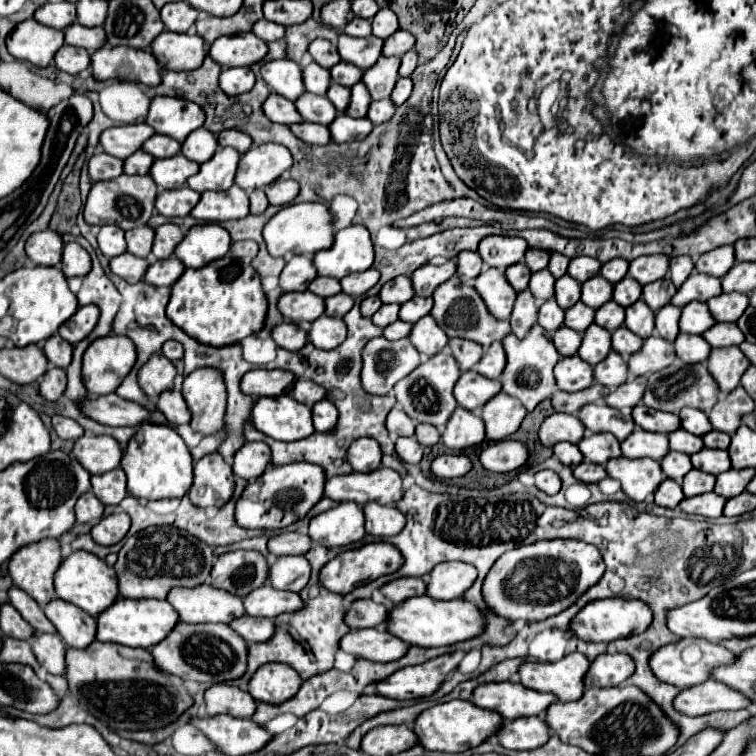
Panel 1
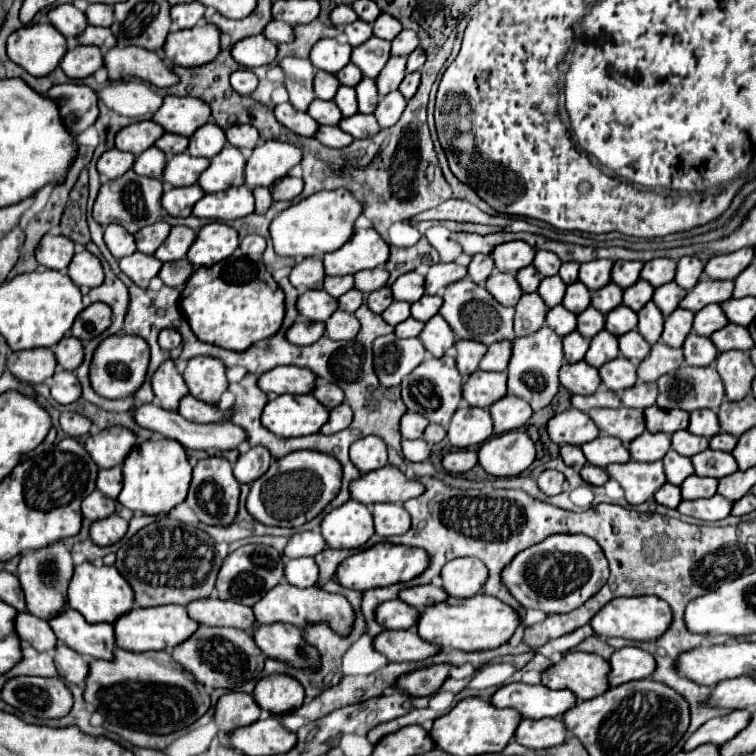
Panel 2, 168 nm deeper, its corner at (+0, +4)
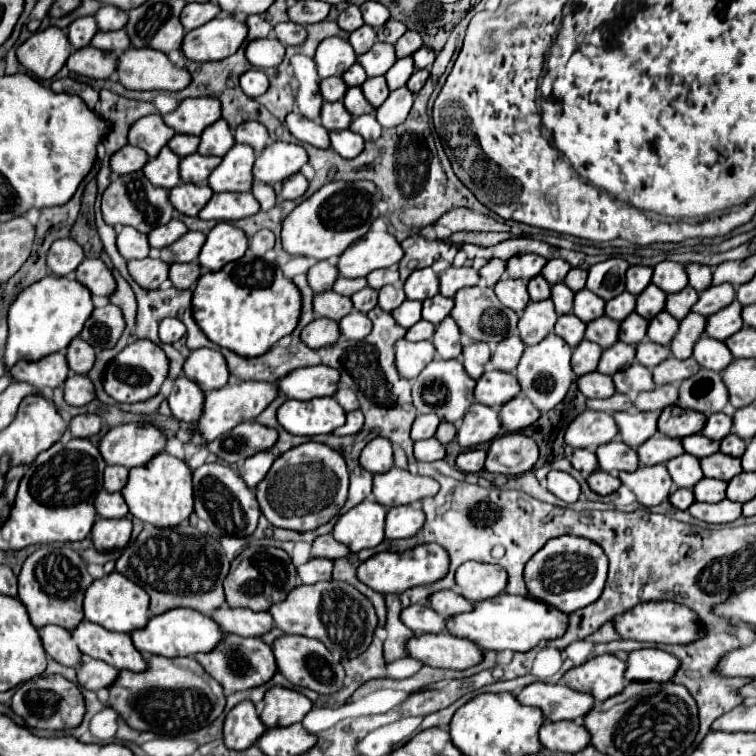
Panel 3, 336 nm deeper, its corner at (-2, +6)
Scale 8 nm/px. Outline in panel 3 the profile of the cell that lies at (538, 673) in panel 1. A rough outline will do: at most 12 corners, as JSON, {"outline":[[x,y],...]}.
{"outline":[[599,655],[561,681],[601,703],[623,691],[625,661]]}

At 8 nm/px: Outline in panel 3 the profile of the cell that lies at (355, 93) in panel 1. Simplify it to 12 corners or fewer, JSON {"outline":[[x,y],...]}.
{"outline":[[371,77],[361,85],[375,109],[389,95],[385,77]]}

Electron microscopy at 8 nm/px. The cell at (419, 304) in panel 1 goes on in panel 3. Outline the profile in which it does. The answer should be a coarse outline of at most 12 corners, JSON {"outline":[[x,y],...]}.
{"outline":[[453,299],[423,301],[423,319],[437,325],[453,309]]}

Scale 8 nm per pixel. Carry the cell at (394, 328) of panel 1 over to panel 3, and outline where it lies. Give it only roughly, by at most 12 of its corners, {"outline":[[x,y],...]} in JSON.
{"outline":[[421,319],[407,329],[407,341],[431,339],[435,325]]}

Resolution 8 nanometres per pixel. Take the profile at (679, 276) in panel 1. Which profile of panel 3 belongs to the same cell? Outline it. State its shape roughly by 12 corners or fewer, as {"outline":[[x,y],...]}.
{"outline":[[687,263],[689,285],[699,293],[711,285],[711,267]]}

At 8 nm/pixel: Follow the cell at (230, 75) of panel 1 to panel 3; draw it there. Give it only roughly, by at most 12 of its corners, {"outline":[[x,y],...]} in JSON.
{"outline":[[249,69],[239,85],[245,95],[259,97],[269,81],[261,69]]}

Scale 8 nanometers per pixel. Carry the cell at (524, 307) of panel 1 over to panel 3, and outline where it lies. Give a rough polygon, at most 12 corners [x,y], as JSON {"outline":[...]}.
{"outline":[[551,299],[531,301],[517,329],[525,345],[535,345],[553,329]]}

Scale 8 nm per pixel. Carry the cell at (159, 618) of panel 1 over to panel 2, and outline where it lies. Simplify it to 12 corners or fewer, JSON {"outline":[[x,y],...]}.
{"outline":[[181,605],[133,609],[117,647],[171,651],[199,623]]}

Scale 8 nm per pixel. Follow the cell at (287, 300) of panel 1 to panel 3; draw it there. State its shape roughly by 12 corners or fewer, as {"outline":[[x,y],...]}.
{"outline":[[335,291],[315,293],[315,317],[343,319],[353,309],[349,297]]}

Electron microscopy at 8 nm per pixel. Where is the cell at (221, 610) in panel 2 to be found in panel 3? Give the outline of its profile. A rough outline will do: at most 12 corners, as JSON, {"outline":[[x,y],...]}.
{"outline":[[231,609],[209,615],[223,631],[261,637],[273,627],[267,611]]}

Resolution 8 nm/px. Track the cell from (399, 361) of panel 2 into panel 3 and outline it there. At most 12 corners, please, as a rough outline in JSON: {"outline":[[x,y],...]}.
{"outline":[[431,341],[395,343],[395,367],[417,377],[433,357]]}

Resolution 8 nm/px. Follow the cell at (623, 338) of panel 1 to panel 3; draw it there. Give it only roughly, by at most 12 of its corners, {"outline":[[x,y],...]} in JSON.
{"outline":[[641,341],[635,345],[635,361],[655,367],[667,359],[663,345]]}

